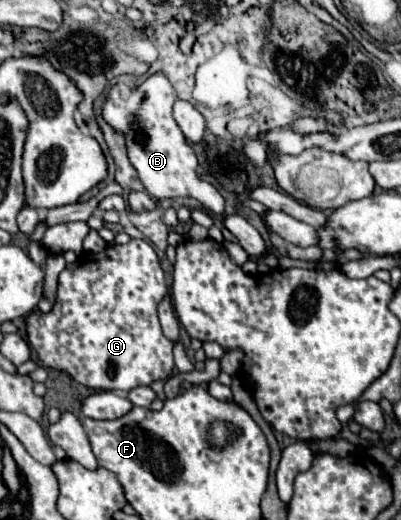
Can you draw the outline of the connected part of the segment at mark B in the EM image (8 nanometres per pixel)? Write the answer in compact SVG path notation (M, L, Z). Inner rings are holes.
M162 74L150 76L146 82L142 82L138 88L122 92L118 86L112 86L110 96L104 104L102 116L104 120L126 134L126 146L132 166L136 168L146 192L158 200L162 198L196 198L200 204L204 204L208 210L212 210L218 216L224 216L224 198L222 194L210 184L204 182L196 174L196 154L192 146L182 136L182 130L178 128L172 106L176 102L176 92L170 86L170 82Z

